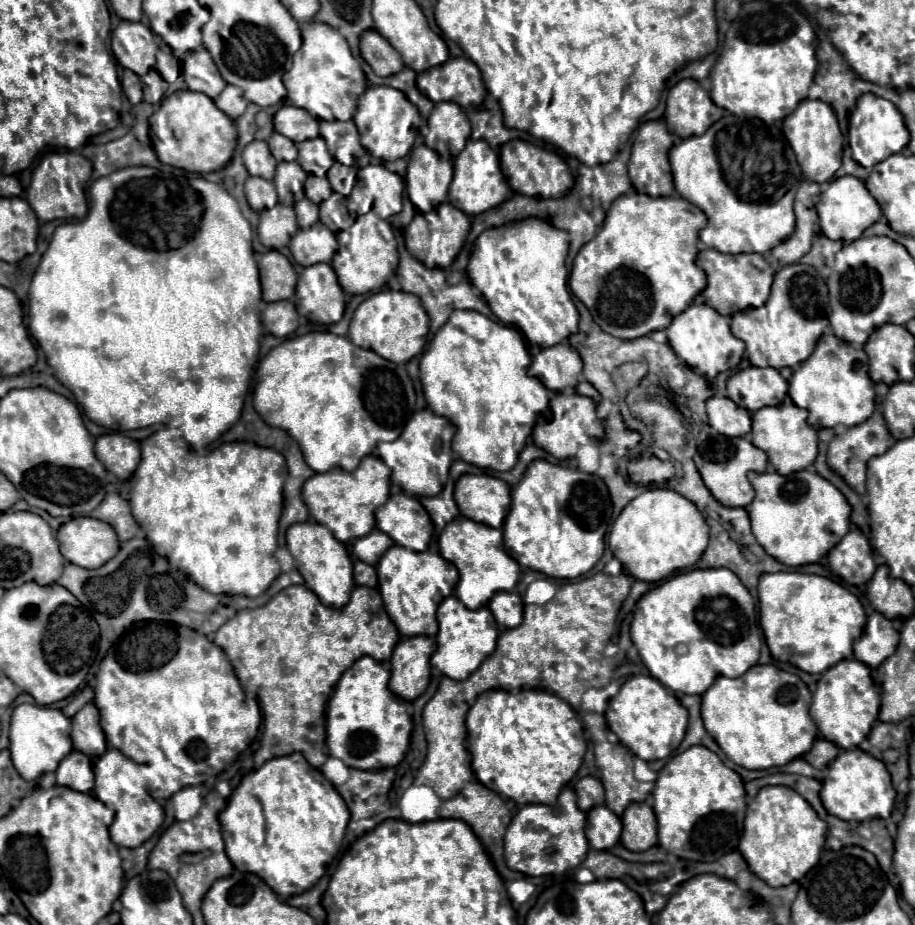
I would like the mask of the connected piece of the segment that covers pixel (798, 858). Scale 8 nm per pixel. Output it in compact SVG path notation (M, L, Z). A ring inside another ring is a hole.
M763 787L749 805L749 821L745 813L739 851L759 879L771 887L781 887L799 881L813 865L817 865L825 837L825 821L817 817L813 807L799 793L785 787Z

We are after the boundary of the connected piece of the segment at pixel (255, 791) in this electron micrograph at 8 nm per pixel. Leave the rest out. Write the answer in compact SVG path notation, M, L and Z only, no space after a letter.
M301 753L269 759L245 775L221 813L227 857L239 871L257 873L283 899L311 889L323 877L341 847L347 823L345 801Z

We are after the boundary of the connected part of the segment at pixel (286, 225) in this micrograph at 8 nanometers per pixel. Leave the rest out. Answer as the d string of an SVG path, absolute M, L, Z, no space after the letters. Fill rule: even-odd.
M277 203L273 209L261 211L261 221L257 227L259 241L267 249L281 249L289 243L293 233L297 233L297 219L293 207Z

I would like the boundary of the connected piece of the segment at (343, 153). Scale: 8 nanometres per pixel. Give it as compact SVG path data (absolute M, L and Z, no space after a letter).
M319 121L319 131L331 157L343 165L353 165L367 153L359 143L359 133L353 121Z

